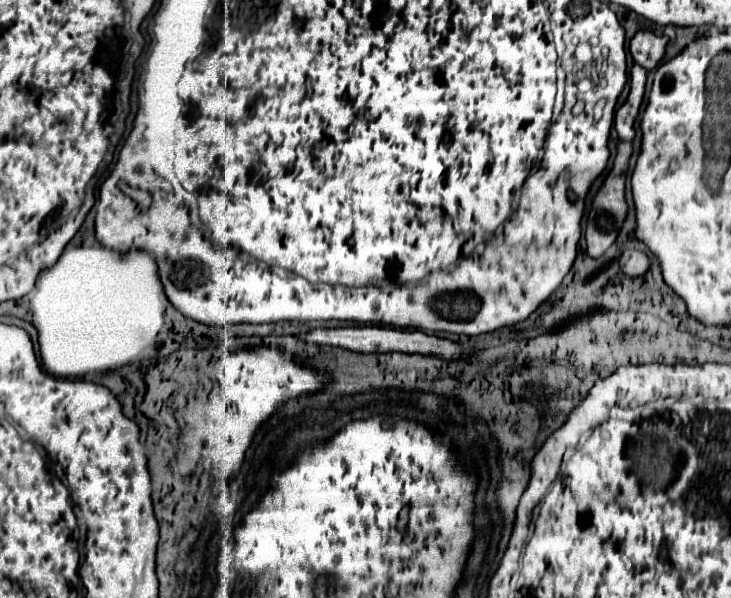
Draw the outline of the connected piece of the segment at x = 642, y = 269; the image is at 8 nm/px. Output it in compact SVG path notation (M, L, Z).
M625 250L619 256L619 266L621 266L623 274L627 274L627 276L639 276L639 274L645 274L647 272L649 260L639 250Z

